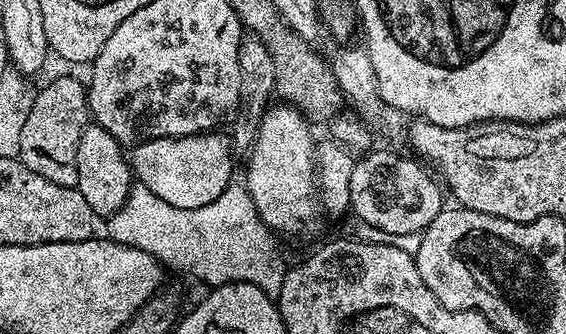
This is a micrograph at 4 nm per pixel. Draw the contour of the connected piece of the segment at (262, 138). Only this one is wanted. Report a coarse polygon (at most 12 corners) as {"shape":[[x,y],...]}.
{"shape":[[272,105],[246,156],[263,224],[315,219],[317,143],[295,107]]}

